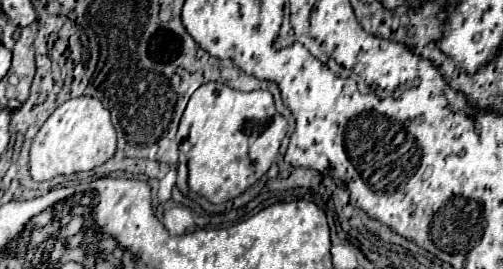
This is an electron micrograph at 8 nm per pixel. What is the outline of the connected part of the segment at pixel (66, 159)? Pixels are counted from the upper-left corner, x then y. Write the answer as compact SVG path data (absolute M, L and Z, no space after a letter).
M75 97L65 101L53 111L53 115L41 125L29 151L29 173L33 181L49 181L57 175L73 175L79 171L91 171L115 153L115 129L109 119L109 111L95 97Z

